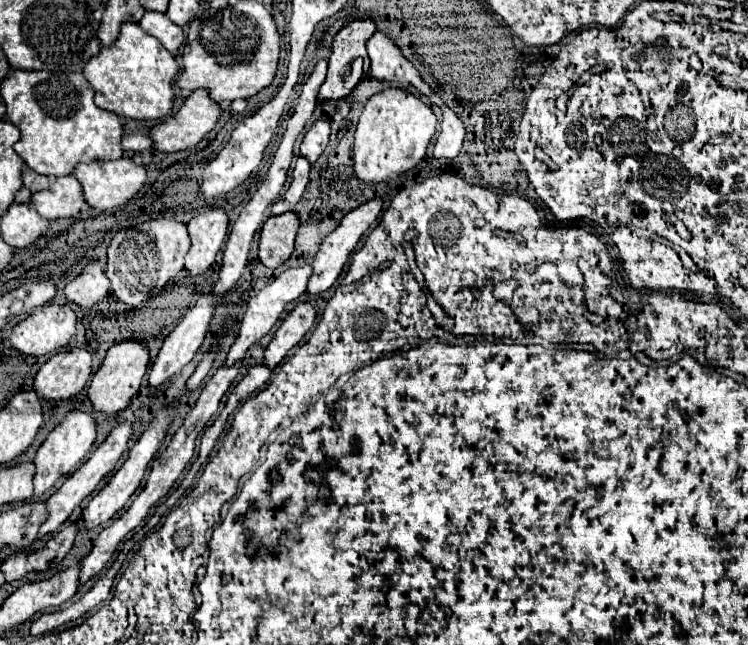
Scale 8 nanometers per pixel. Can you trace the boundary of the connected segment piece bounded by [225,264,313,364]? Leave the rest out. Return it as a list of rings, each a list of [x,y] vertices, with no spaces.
[[[305,264],[305,266],[301,266],[301,268],[287,268],[287,270],[281,272],[281,274],[279,274],[279,276],[277,276],[267,288],[259,290],[257,296],[249,300],[249,304],[247,304],[247,312],[245,312],[243,322],[241,322],[239,336],[237,336],[235,344],[231,346],[231,350],[229,350],[225,364],[235,364],[237,360],[241,360],[241,358],[245,356],[247,346],[255,344],[261,336],[265,336],[265,334],[273,328],[273,324],[275,324],[275,322],[279,320],[279,316],[283,314],[285,306],[287,306],[289,302],[297,300],[297,298],[307,290],[307,282],[309,282],[309,278],[311,278],[311,272],[313,272],[313,270],[311,270],[309,264]]]

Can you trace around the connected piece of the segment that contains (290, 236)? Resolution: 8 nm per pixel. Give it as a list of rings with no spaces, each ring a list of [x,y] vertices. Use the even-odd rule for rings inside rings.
[[[295,212],[271,216],[261,230],[259,260],[267,268],[277,268],[279,264],[283,264],[295,248],[297,230],[299,230],[299,216]]]

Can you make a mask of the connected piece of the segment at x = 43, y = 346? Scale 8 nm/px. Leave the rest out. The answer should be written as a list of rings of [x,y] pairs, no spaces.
[[[41,306],[13,326],[11,344],[27,356],[53,354],[69,344],[75,334],[75,324],[77,316],[69,306]]]

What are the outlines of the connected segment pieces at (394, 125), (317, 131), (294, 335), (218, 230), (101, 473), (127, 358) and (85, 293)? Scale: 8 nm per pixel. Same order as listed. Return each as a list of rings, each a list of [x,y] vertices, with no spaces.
[[[387,88],[373,94],[357,122],[353,162],[357,178],[365,182],[383,182],[417,166],[437,130],[437,118],[431,106],[403,88]]]
[[[317,120],[313,122],[313,126],[307,130],[307,134],[303,136],[303,142],[301,142],[301,154],[309,158],[309,162],[313,164],[317,160],[317,156],[325,150],[329,142],[329,124],[327,120]]]
[[[299,302],[281,322],[273,340],[265,350],[265,364],[273,370],[287,352],[311,330],[316,319],[316,310],[309,302]]]
[[[205,206],[187,224],[191,250],[185,256],[185,268],[193,276],[205,274],[205,270],[215,262],[215,256],[227,238],[227,226],[229,216],[221,206]]]
[[[131,420],[119,422],[119,424],[109,432],[109,436],[105,438],[105,442],[103,442],[101,446],[97,446],[97,450],[89,456],[89,460],[87,460],[85,464],[81,464],[73,474],[69,474],[67,480],[61,484],[61,488],[59,488],[53,496],[49,496],[49,500],[47,500],[47,506],[49,506],[49,518],[47,518],[47,522],[41,526],[39,538],[45,536],[45,534],[55,534],[55,532],[59,532],[61,524],[67,522],[67,518],[69,518],[69,514],[73,512],[73,508],[79,506],[81,500],[83,500],[85,496],[89,496],[93,490],[97,490],[97,488],[99,488],[99,482],[101,482],[109,472],[113,472],[115,464],[119,462],[121,454],[125,452],[127,440],[131,438],[131,426],[133,426]]]
[[[131,338],[131,340],[123,340],[123,342],[113,344],[107,350],[107,356],[105,356],[101,368],[95,372],[95,376],[91,380],[89,400],[93,402],[95,410],[101,410],[105,414],[113,414],[113,412],[119,412],[119,410],[127,408],[133,394],[139,390],[139,384],[141,384],[141,380],[147,372],[149,360],[149,348],[141,340]]]
[[[99,260],[83,264],[81,272],[65,286],[63,292],[69,302],[79,304],[85,310],[91,310],[101,298],[105,298],[109,294],[109,278],[105,276]]]

